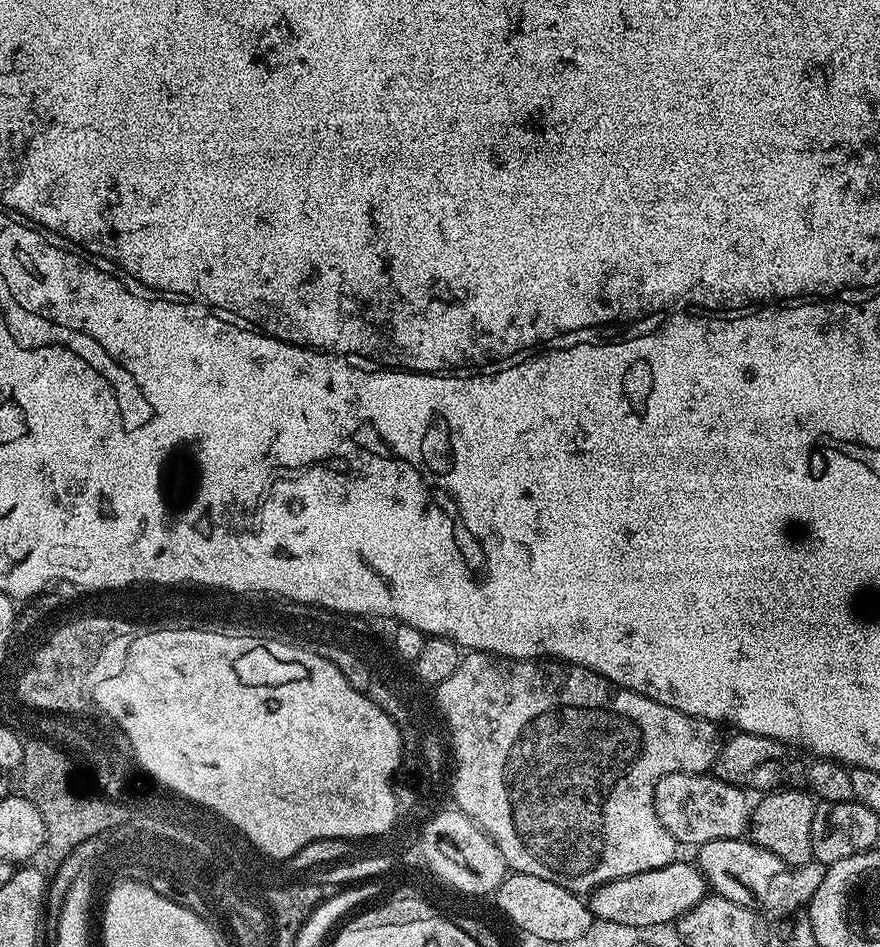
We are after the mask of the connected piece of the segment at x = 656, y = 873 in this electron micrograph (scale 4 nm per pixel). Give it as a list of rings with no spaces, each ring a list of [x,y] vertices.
[[[673,862],[662,866],[658,870],[646,870],[642,874],[634,874],[626,878],[618,878],[609,884],[603,884],[590,896],[590,907],[596,920],[614,922],[626,927],[658,926],[659,924],[672,924],[680,916],[699,902],[706,895],[706,881],[695,863],[680,864]]]

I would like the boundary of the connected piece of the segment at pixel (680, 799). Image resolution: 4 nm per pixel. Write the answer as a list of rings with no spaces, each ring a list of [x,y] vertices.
[[[699,772],[666,774],[666,778],[662,778],[654,790],[654,810],[658,814],[658,822],[662,822],[662,826],[666,826],[670,830],[677,845],[693,844],[693,846],[699,846],[715,840],[739,840],[749,831],[753,810],[750,800],[748,804],[749,793],[747,791],[744,793],[740,788],[743,787],[739,783],[721,780],[715,774],[701,774]]]

